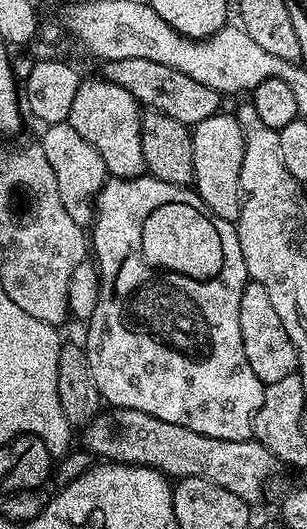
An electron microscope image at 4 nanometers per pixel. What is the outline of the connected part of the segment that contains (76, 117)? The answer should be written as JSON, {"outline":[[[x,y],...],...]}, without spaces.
{"outline":[[[103,76],[85,77],[78,88],[78,96],[74,96],[74,104],[70,108],[68,122],[102,156],[102,164],[113,178],[138,178],[145,173],[144,156],[142,154],[142,124],[140,103],[126,92],[126,88],[118,88],[118,84],[108,81]]]}

